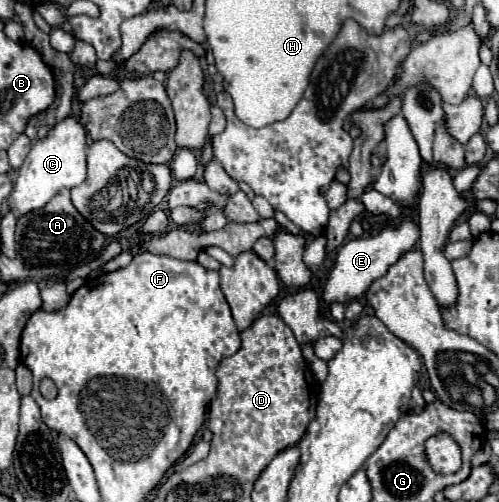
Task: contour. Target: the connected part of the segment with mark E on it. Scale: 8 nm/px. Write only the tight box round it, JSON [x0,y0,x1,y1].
[322,221,420,307]

